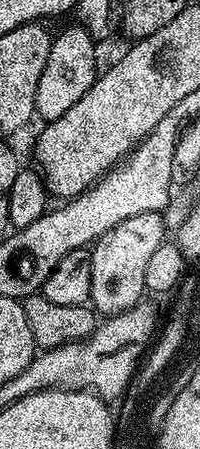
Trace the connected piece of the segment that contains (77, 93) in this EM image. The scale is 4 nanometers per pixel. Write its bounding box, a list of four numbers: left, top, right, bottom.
[34,25,100,123]

